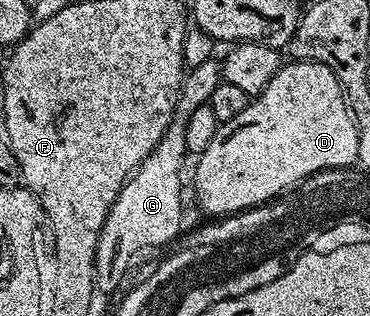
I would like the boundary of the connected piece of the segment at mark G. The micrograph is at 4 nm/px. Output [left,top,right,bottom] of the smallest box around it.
[95,59,222,293]

